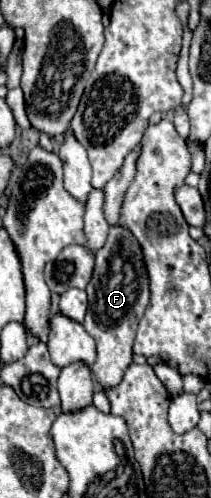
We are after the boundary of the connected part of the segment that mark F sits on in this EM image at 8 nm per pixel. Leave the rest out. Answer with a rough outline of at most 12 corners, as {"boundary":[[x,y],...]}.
{"boundary":[[123,224],[95,252],[83,326],[103,388],[133,362],[149,304],[143,250]]}

